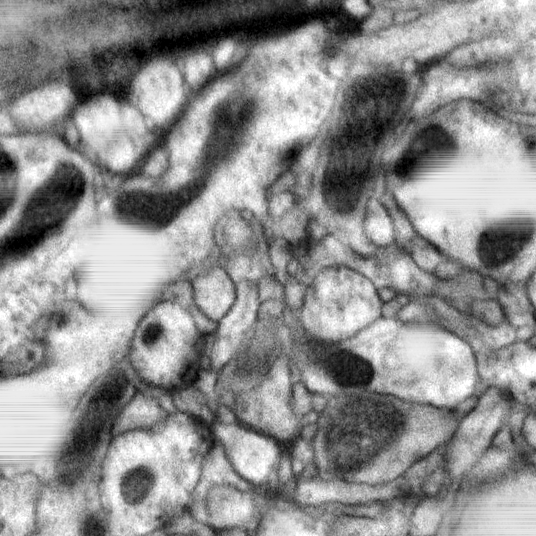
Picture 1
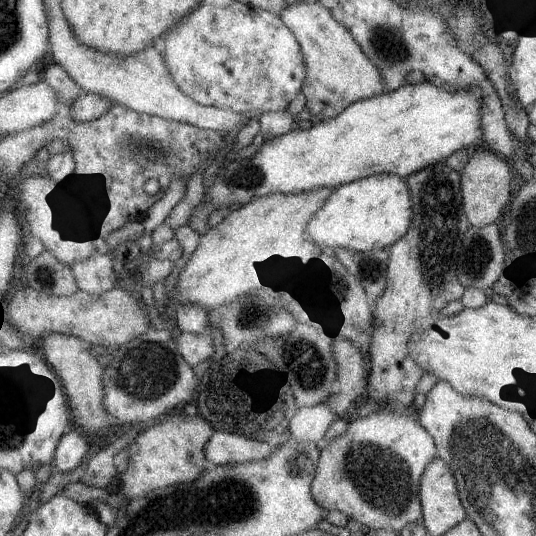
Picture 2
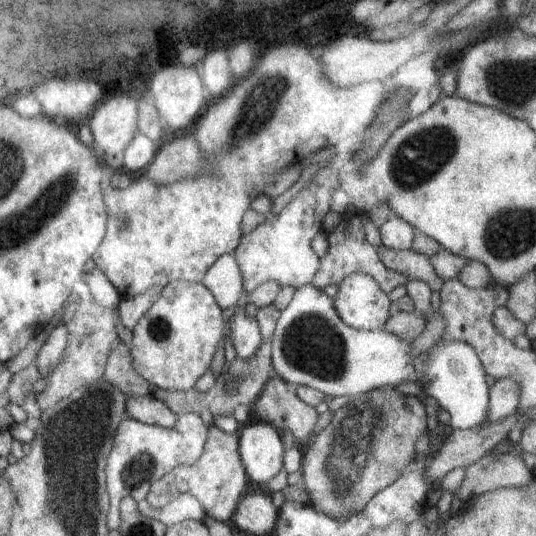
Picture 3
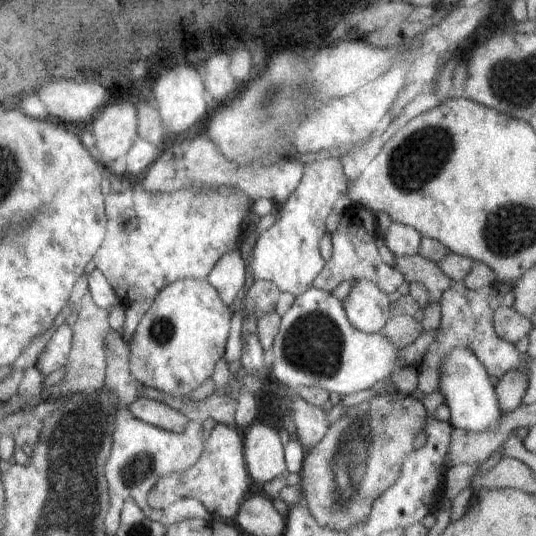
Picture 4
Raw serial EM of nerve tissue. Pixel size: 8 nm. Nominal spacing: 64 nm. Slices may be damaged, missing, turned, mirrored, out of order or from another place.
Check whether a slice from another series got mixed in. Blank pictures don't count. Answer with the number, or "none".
2

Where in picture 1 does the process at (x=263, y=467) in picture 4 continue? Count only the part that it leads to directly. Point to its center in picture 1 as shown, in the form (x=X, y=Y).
(x=249, y=455)

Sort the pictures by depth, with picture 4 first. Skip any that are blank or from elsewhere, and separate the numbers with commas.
4, 3, 1

